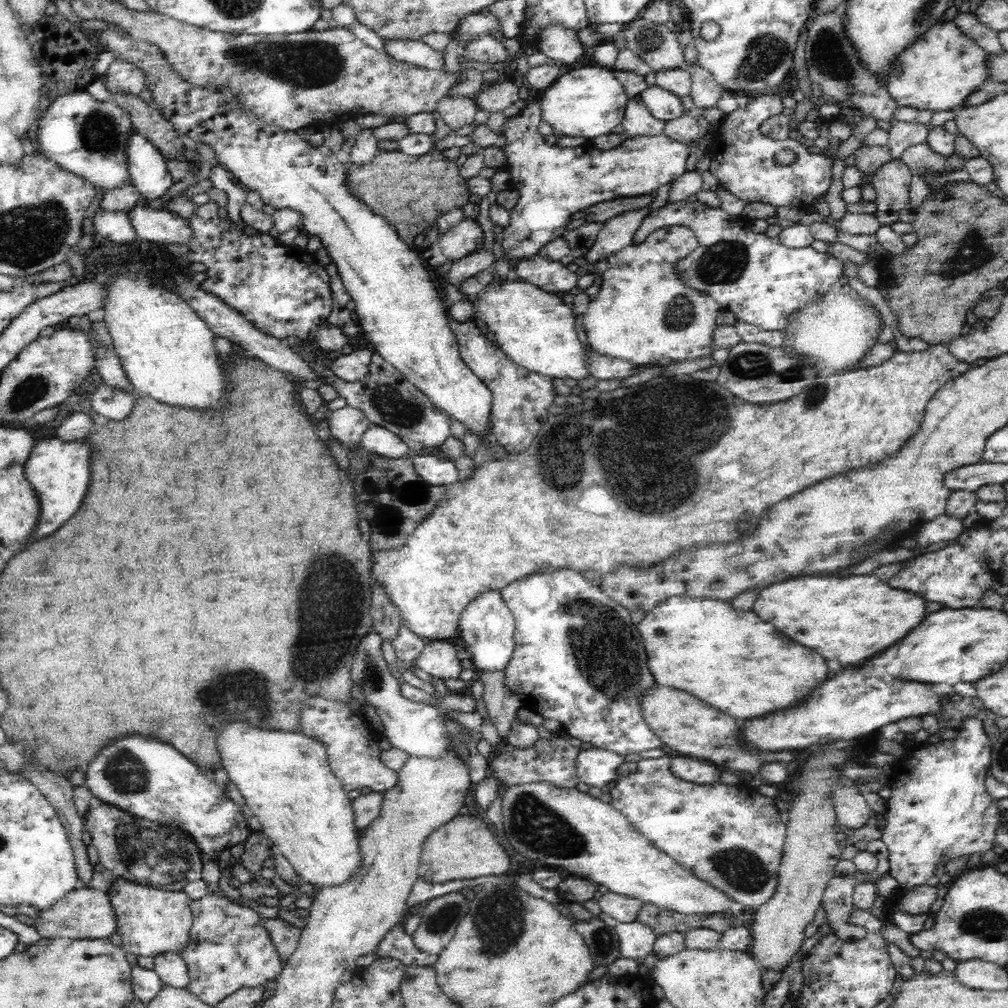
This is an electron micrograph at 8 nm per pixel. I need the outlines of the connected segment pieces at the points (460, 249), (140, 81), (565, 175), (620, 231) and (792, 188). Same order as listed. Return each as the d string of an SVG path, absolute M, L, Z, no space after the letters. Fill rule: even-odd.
M463 217L459 224L450 226L439 234L428 249L422 252L422 260L434 270L444 262L458 260L467 254L476 252L484 244L484 235L480 224L474 218Z
M114 59L103 76L112 96L118 91L139 94L148 84L148 73L142 67L124 59Z
M532 98L525 103L518 114L508 116L500 134L506 140L500 148L505 156L504 168L512 173L512 189L519 192L501 244L514 262L538 254L551 240L563 236L572 213L620 197L655 194L660 186L686 172L691 145L674 142L664 133L631 136L610 150L550 144L540 134L541 101Z
M652 202L611 216L606 222L601 223L595 246L586 254L586 260L594 265L605 256L633 244L636 230L650 212Z
M760 96L727 114L719 124L712 143L706 148L710 159L707 170L718 180L721 190L732 194L745 204L764 202L776 208L802 210L828 194L832 184L834 159L818 152L816 154L810 152L808 147L798 140L789 137L780 140L762 134L760 126L768 118L782 112L784 112L782 96ZM787 148L798 153L798 160L792 166L776 166L773 163L773 156L780 149Z

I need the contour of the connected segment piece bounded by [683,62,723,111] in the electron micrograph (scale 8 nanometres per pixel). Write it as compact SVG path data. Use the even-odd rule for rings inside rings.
M684 62L683 69L691 76L691 98L695 107L704 111L717 107L723 90L717 85L714 75L699 64Z

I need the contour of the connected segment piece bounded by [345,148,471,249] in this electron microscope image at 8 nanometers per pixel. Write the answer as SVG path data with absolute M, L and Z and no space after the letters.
M440 148L424 156L408 156L402 151L378 151L365 163L345 166L346 186L351 196L365 204L374 214L383 216L408 249L414 248L414 238L432 228L438 216L462 208L469 202L471 193L466 179L460 176L456 161L448 159Z

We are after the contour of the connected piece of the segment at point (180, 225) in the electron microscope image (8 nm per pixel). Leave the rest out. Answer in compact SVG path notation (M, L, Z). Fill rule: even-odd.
M144 201L134 205L127 212L127 217L139 241L182 244L191 237L184 217L166 210L148 208Z

